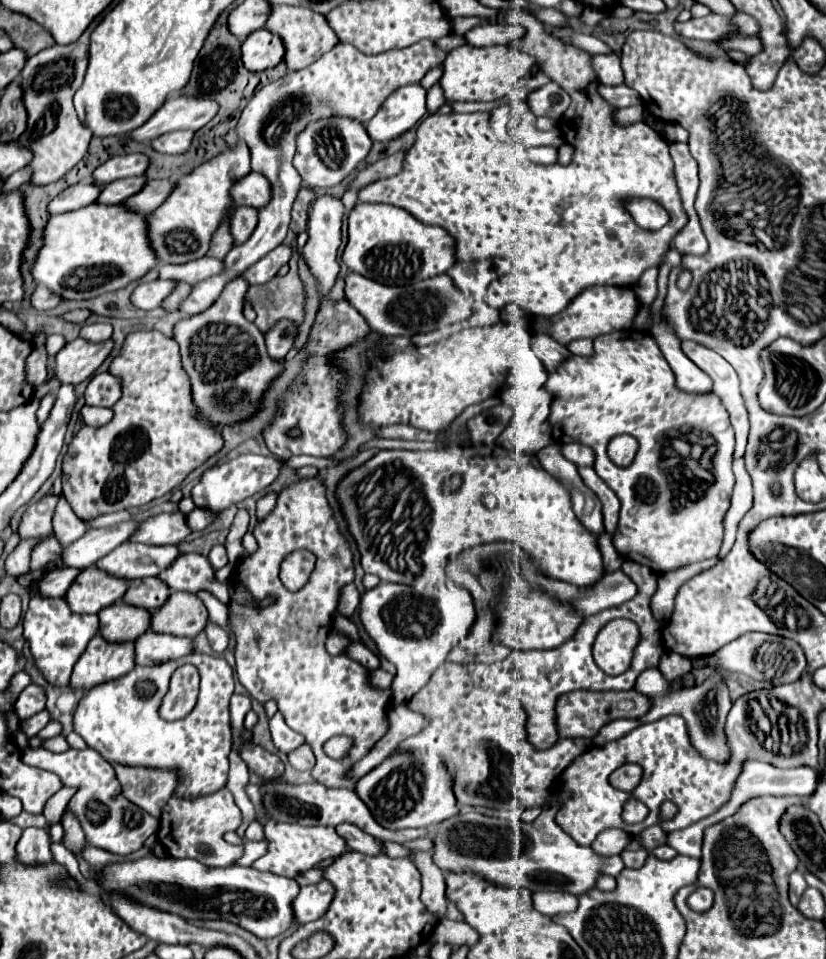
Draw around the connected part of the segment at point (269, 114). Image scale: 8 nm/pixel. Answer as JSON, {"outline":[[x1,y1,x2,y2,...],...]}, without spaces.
{"outline":[[419,40,409,48,391,50,377,56,365,56,355,46,339,42,315,64,303,70,287,72,283,78,261,88,241,112,241,118,237,122,237,136,249,146,253,172,263,174,271,182,273,200,263,210,259,210,259,224,251,238,245,244,235,246,223,258,223,274,197,282,191,294,181,302,179,312,193,316,207,310,219,298,227,282,241,276,247,270,247,266,261,260,265,254,269,254,285,240,291,220,291,206,301,188,301,176,295,172,291,164,295,156,295,140,299,130,305,130,305,126,315,122,315,118,331,118,335,114,355,118,357,122,365,124,377,114,377,110,389,98,389,94,399,90,399,86,419,82,431,68,441,66,445,58,447,52,437,48,433,40]]}

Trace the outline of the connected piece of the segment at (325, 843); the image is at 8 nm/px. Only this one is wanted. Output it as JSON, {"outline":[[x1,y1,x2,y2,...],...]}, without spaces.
{"outline":[[259,814,257,820,265,826,265,838,269,840,269,852,263,858,253,862,255,870,265,870,265,872,273,872,279,876,287,876,287,878,297,878,299,874,311,870,319,862,335,858,347,850,345,840,331,826,285,824,285,822,267,820,263,814]]}

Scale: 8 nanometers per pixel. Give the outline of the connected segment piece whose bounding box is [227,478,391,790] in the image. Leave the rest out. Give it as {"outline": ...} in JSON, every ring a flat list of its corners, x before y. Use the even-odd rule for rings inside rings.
{"outline":[[321,478,299,480,279,492,273,512,253,528,257,552,241,558,233,572,233,580,255,600,273,594,277,602,259,608,231,600,227,612,237,636,235,672,239,682,261,704,275,700,287,726,305,736,317,758,311,774,313,780,325,786,353,790,357,780,347,776,349,770,357,760,367,756,389,730,387,706,391,702,391,688,375,688,369,682,369,670,365,666,345,656,329,656,325,650,325,636,333,626,331,620,339,604,339,592,355,578,353,552,337,528,333,508,325,494,327,490],[301,548,311,550,317,556,317,564,309,582,301,590,289,592,279,580,279,566,287,554],[339,734,349,736,353,744,341,760,333,760,323,752,323,744]]}

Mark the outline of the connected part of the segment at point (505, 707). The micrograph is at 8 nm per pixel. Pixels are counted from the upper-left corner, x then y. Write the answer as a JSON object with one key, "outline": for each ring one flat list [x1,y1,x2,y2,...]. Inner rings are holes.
{"outline":[[445,662,443,666,439,666,431,676,431,680,409,700,411,710,421,712,429,718,429,726,417,736,411,736,405,742,401,742,399,748,401,750,431,748,441,758,445,758,447,766,455,776,455,796,461,806,485,806,495,810,525,810,533,806,543,806,559,774,591,746,591,740,567,738,567,740,559,740,555,746,547,750,533,748,531,742,527,740,527,728,525,728,527,712,523,710,523,704,515,698,483,688,481,684,483,670,485,664]]}

